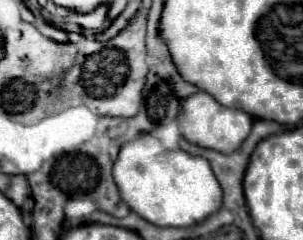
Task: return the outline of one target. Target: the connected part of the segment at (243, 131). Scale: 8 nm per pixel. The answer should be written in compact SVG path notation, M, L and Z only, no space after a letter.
M199 91L195 95L189 95L181 101L181 111L179 111L179 131L181 135L199 147L211 147L213 151L223 151L225 155L233 153L243 139L249 135L251 125L253 125L253 117L247 115L245 111L239 109L229 109L223 107L221 103L217 103L209 93Z

